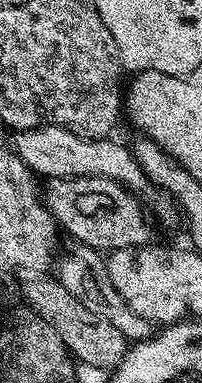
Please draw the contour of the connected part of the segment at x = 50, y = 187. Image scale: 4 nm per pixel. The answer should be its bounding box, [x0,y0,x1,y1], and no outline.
[41,175,156,253]

